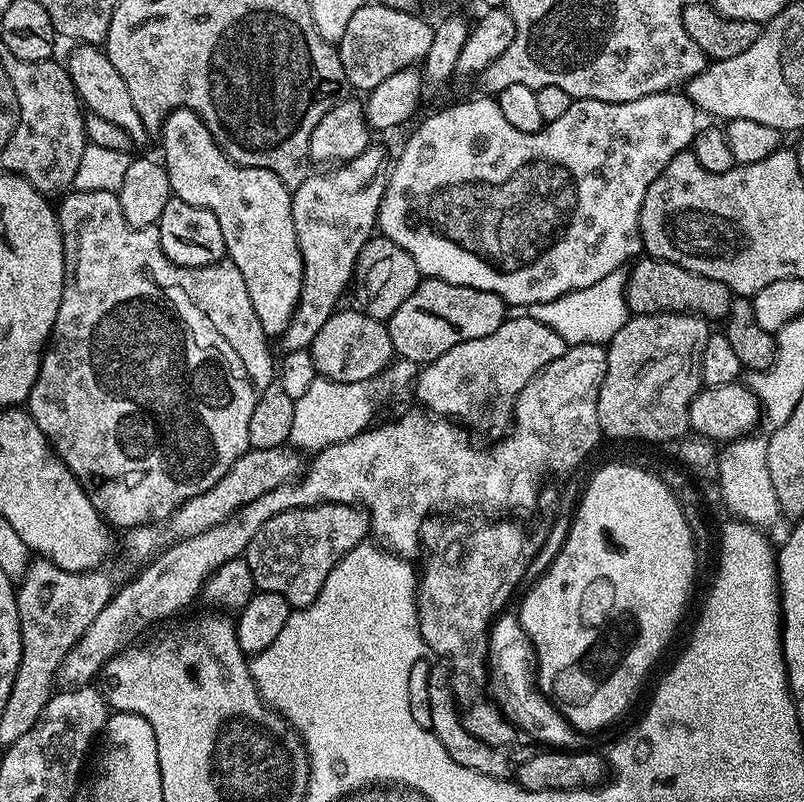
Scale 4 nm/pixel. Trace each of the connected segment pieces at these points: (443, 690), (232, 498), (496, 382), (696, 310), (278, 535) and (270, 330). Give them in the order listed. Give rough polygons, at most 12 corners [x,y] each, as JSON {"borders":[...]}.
{"borders":[[[430,664],[431,732],[458,766],[507,780],[507,751],[466,730],[450,664]],[[291,447],[249,448],[210,490],[127,529],[139,562],[237,515],[302,472]],[[533,316],[419,369],[429,413],[484,424],[565,350]],[[640,258],[627,273],[632,316],[727,317],[734,294],[714,278]],[[354,504],[274,514],[242,559],[295,610],[369,536]],[[199,114],[158,139],[173,197],[222,226],[265,336],[304,273],[292,192],[232,163]]]}

